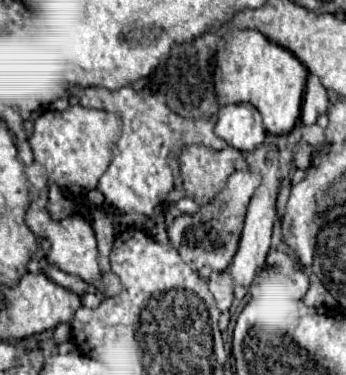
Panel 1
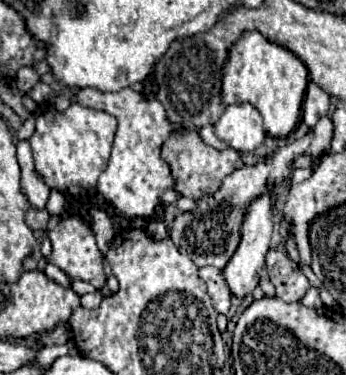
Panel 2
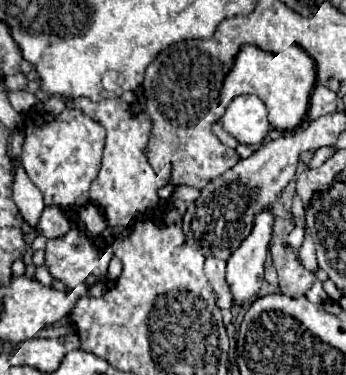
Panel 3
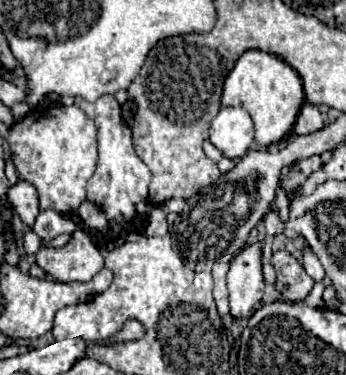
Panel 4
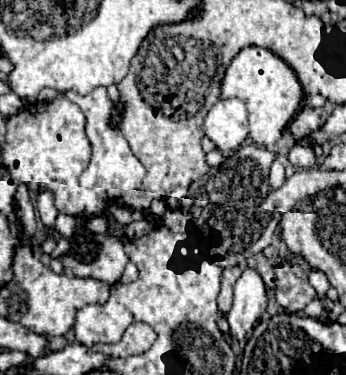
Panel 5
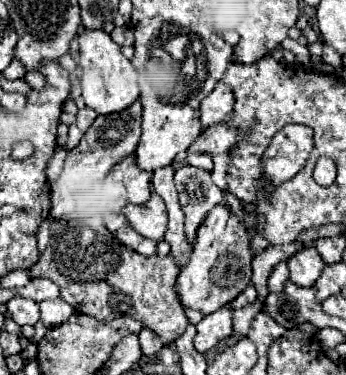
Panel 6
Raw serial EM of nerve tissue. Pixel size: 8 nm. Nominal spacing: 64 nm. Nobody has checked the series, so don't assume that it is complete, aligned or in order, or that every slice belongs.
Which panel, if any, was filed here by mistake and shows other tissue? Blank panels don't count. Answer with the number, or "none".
6

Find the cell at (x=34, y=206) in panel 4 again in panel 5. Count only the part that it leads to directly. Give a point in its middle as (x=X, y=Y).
(x=45, y=202)

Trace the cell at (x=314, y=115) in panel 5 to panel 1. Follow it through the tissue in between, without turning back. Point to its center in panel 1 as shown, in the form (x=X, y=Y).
(x=315, y=101)

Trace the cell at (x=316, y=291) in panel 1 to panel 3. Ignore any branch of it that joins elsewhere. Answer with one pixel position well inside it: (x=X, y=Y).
(x=317, y=294)

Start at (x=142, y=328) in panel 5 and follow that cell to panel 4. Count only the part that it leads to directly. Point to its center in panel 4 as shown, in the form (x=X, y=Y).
(x=133, y=330)

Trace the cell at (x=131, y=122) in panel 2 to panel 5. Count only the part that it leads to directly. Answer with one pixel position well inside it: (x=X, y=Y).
(x=114, y=173)

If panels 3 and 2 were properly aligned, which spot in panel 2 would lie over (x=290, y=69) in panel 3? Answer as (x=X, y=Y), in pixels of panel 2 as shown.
(x=284, y=77)

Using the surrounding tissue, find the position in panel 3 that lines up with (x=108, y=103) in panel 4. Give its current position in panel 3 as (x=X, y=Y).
(x=111, y=106)

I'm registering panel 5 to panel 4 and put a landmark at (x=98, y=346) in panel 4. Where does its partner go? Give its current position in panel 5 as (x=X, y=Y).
(x=102, y=353)

